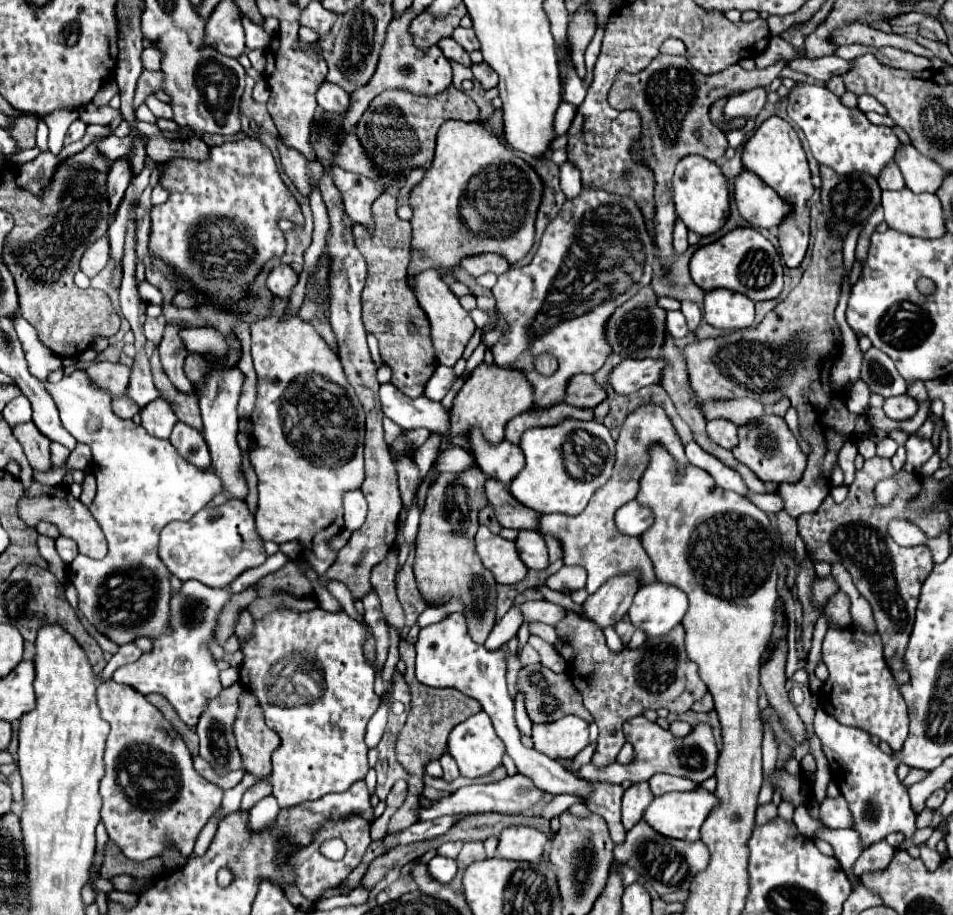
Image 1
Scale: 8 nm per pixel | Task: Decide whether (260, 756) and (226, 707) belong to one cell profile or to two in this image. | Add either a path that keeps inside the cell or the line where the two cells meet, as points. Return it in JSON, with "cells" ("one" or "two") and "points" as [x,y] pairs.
{"cells":"two","points":[[244,769],[242,757],[240,751],[238,750],[237,742],[234,736],[233,725],[238,713],[240,696],[245,691]]}

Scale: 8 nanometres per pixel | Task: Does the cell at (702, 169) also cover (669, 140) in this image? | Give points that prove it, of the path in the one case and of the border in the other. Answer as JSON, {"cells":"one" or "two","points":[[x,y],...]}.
{"cells":"two","points":[[677,217],[673,199],[672,180],[678,162],[686,156],[702,155],[704,158],[718,163]]}

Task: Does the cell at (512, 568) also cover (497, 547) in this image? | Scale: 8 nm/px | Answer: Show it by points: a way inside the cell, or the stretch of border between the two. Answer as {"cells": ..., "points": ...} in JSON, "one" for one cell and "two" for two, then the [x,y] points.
{"cells":"one","points":[[500,561]]}

